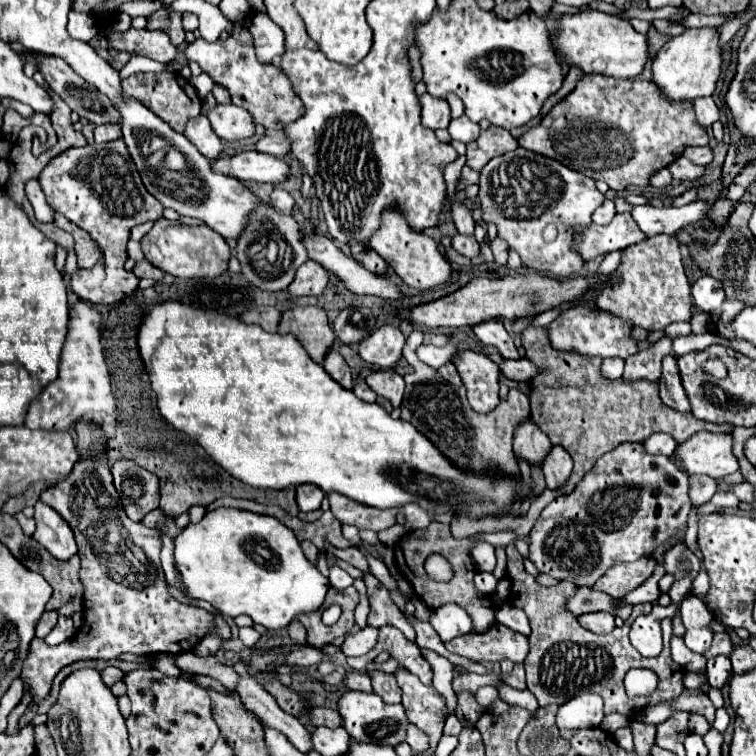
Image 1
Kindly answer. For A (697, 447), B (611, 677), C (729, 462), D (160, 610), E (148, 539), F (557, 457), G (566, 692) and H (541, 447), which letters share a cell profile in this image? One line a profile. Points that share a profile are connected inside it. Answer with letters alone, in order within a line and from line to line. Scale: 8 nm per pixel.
A C
B G
D E
F
H

